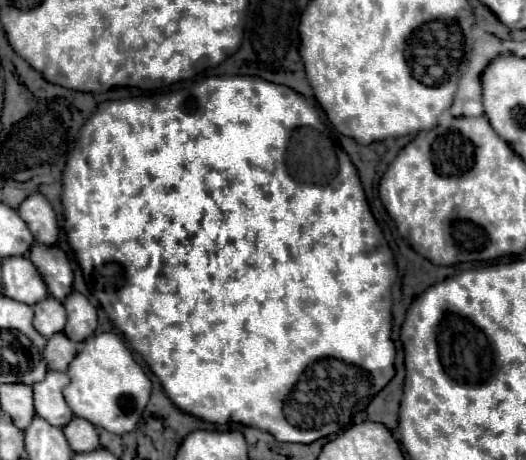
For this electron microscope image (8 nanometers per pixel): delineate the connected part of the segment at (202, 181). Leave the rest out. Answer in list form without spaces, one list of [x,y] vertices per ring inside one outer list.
[[[206,77],[179,93],[103,101],[89,117],[81,139],[89,139],[89,145],[77,145],[73,149],[62,176],[63,228],[67,231],[69,245],[77,261],[81,259],[83,275],[97,277],[99,287],[95,289],[101,292],[94,292],[94,295],[101,307],[117,321],[115,327],[143,357],[169,399],[183,413],[213,424],[239,423],[257,427],[269,431],[277,441],[313,443],[341,431],[345,423],[349,425],[351,417],[363,411],[391,381],[395,375],[395,347],[391,341],[390,291],[397,275],[393,255],[369,209],[357,169],[353,163],[347,169],[349,161],[337,157],[335,139],[319,119],[317,109],[305,97],[261,77]]]

